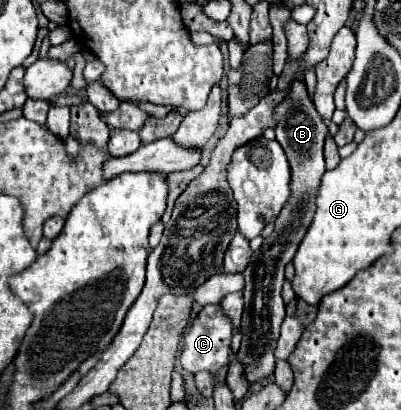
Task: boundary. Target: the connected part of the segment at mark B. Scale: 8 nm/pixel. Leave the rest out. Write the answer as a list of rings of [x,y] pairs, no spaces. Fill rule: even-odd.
[[[291,83],[291,93],[285,97],[285,101],[277,107],[275,119],[279,121],[275,133],[277,141],[283,147],[289,167],[291,167],[291,199],[283,205],[283,211],[275,219],[273,235],[263,239],[263,245],[259,251],[253,253],[251,263],[243,271],[245,275],[245,311],[243,311],[243,343],[237,353],[237,359],[245,365],[245,375],[251,385],[257,385],[265,381],[269,375],[273,375],[275,369],[275,343],[279,339],[279,327],[285,319],[285,305],[281,299],[281,285],[285,281],[283,269],[293,259],[303,235],[307,233],[307,227],[311,225],[311,219],[315,215],[315,195],[321,187],[321,177],[325,173],[325,159],[323,159],[323,141],[327,135],[327,127],[321,121],[319,113],[315,111],[315,105],[307,93],[305,83]]]

